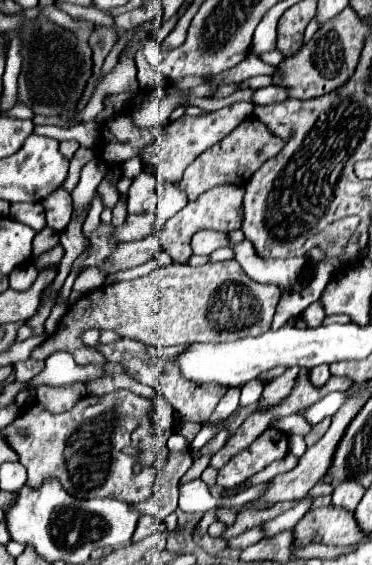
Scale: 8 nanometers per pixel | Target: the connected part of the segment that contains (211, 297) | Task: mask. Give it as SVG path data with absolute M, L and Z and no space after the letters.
M236 260L208 262L198 268L170 264L152 270L148 276L88 292L66 312L58 332L34 348L30 356L34 360L46 360L54 350L66 350L72 352L78 364L104 364L102 355L86 350L80 342L78 334L84 328L114 330L122 338L132 338L156 348L194 342L232 342L246 336L260 336L270 330L278 292L274 284L258 284L248 278Z

